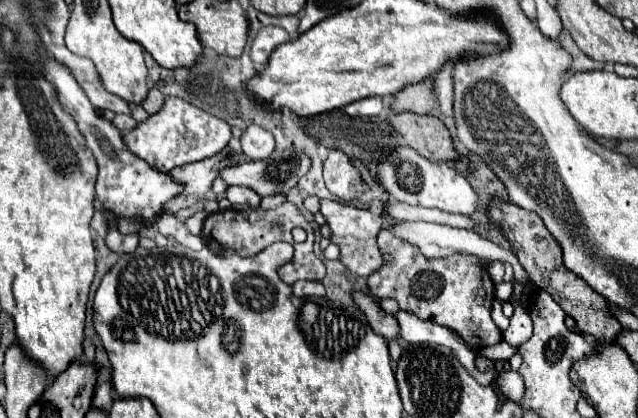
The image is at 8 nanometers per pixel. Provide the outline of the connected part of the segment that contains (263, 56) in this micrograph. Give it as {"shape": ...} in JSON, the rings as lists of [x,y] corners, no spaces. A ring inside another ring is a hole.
{"shape":[[[265,26],[259,30],[259,34],[255,36],[253,44],[251,44],[251,60],[257,68],[265,68],[269,62],[269,56],[273,52],[273,48],[277,48],[279,44],[291,40],[289,34],[279,28],[279,26]]]}

